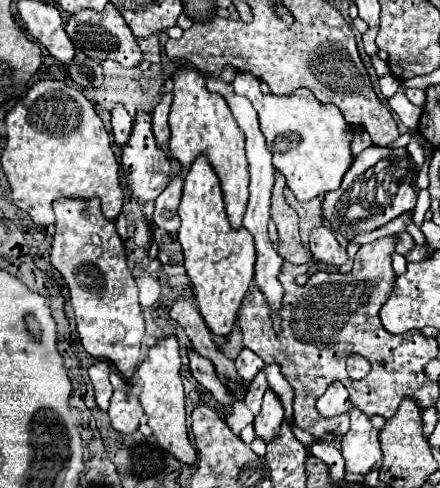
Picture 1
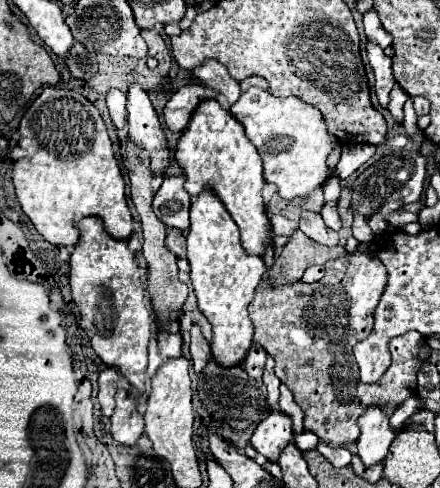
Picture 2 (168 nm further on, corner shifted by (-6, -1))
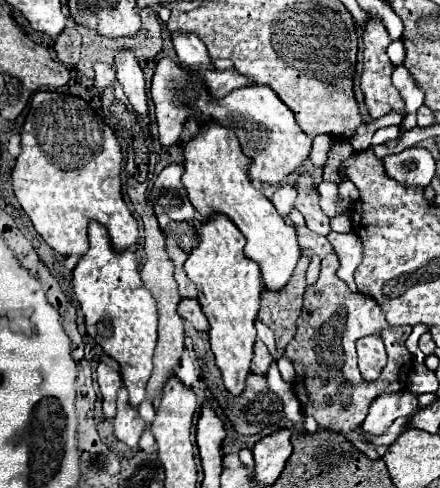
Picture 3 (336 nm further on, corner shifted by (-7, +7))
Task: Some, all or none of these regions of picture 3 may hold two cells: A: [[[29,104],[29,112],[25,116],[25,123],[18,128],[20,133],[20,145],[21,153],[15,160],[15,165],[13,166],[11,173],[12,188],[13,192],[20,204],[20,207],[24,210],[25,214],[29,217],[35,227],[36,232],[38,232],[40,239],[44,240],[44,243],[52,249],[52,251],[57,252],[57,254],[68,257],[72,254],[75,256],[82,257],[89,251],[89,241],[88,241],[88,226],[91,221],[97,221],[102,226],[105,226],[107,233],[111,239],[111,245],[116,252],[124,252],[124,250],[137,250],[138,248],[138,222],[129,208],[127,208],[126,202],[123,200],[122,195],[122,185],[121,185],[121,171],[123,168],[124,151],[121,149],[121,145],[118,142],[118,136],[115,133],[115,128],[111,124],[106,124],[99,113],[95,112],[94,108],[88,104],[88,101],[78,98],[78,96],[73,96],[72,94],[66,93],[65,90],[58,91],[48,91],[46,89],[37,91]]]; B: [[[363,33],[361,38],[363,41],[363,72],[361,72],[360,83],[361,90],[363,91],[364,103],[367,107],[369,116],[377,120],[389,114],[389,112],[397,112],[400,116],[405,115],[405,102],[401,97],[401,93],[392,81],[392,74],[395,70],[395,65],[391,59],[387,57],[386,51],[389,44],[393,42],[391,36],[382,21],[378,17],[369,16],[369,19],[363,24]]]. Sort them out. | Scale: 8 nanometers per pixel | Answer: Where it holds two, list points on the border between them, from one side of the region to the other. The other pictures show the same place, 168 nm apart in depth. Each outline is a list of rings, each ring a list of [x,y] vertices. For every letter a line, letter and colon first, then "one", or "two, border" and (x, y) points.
A: one
B: one

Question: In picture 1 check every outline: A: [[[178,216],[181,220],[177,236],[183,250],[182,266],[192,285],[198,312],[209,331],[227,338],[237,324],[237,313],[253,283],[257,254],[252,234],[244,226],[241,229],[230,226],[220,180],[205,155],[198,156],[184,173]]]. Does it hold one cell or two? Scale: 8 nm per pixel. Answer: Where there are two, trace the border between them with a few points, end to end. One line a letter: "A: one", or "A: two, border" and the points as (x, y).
A: one

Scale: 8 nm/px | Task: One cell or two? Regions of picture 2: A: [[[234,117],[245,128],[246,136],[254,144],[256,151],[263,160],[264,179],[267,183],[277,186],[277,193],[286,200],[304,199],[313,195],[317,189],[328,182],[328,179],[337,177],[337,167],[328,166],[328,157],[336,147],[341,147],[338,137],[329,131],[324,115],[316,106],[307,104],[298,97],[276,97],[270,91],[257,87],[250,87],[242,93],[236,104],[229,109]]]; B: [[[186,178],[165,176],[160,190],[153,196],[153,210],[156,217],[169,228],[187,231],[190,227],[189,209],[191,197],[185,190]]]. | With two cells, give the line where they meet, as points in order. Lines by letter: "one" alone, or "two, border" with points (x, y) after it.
A: one
B: one

